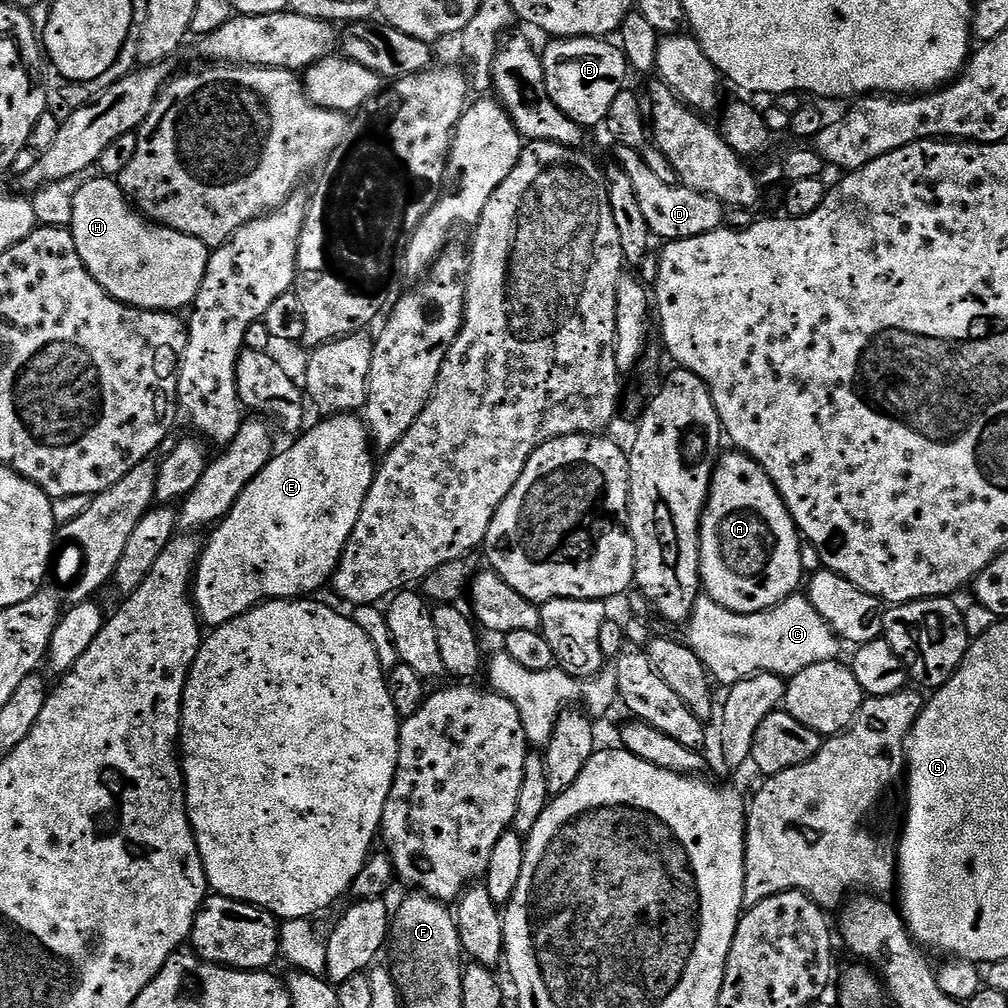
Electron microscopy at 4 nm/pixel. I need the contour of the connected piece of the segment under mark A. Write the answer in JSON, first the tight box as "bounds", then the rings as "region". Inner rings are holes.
{"bounds":[700,450,805,614],"region":[[[732,450],[715,465],[708,503],[700,518],[700,582],[707,599],[738,614],[767,612],[793,595],[805,579],[804,556],[800,553],[802,537],[784,505],[784,497],[757,460]]]}

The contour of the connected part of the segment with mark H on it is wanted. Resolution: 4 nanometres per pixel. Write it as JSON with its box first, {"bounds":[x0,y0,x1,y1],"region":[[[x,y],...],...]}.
{"bounds":[70,179,210,312],"region":[[[85,179],[84,184],[74,194],[73,220],[70,225],[74,246],[88,273],[115,300],[121,300],[131,308],[147,308],[154,312],[176,312],[184,307],[187,309],[200,293],[210,249],[198,242],[198,238],[190,238],[190,234],[182,234],[173,228],[163,228],[161,224],[153,224],[133,207],[115,179],[95,179]]]}

